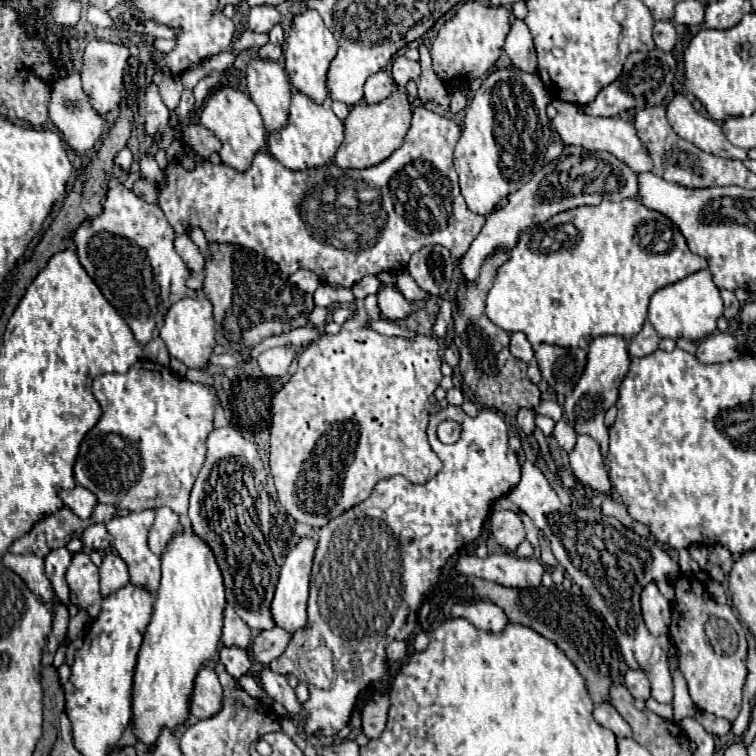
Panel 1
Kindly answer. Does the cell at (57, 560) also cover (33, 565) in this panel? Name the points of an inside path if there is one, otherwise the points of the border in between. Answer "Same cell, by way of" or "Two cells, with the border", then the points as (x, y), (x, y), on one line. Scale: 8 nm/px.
Two cells, with the border (44, 559), (45, 574), (47, 575), (47, 578), (50, 580), (50, 583), (53, 585), (54, 591), (56, 592), (56, 600)

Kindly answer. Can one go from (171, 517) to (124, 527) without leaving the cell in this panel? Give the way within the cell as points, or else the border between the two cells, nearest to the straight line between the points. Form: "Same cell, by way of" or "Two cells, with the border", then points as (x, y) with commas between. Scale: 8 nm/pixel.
Two cells, with the border (154, 509), (156, 516), (153, 527), (148, 535), (148, 545), (151, 552), (161, 557)

